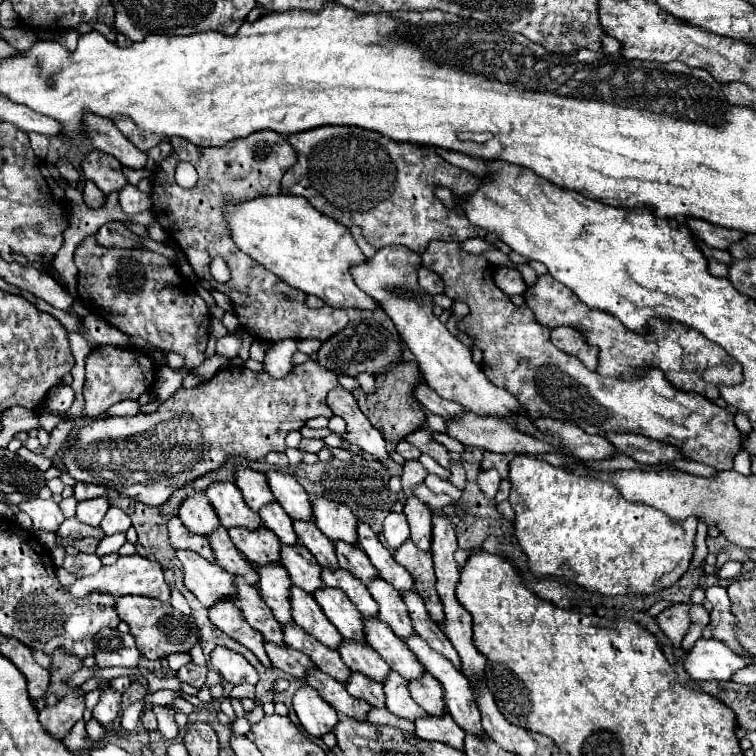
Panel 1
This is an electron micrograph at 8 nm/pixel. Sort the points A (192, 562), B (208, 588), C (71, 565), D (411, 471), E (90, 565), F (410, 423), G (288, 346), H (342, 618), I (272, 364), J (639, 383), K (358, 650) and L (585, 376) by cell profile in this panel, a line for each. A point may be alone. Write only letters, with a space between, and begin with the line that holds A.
A B
C E
D
F
G I
H
J L
K

